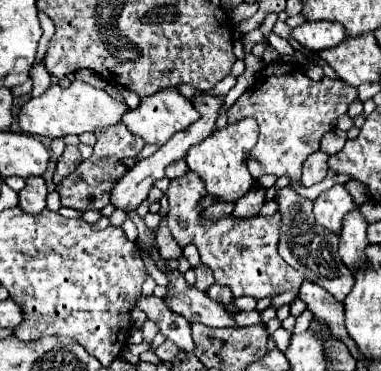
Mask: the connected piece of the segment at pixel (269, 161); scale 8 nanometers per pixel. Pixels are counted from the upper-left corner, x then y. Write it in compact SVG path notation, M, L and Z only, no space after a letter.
M271 63L263 67L249 91L245 91L229 109L229 123L245 117L255 117L261 131L259 141L249 155L249 173L261 177L265 173L287 175L291 183L301 181L303 161L319 149L319 141L325 133L333 131L337 119L357 99L357 89L323 77L323 81L311 81L299 67Z

